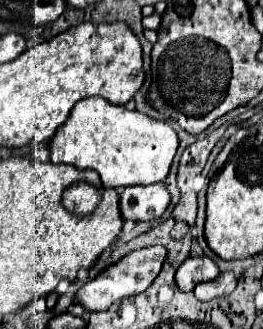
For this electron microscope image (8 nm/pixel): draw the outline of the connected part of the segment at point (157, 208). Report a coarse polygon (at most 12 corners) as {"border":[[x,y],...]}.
{"border":[[164,185],[120,191],[124,219],[154,221],[170,205]]}

